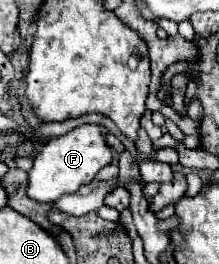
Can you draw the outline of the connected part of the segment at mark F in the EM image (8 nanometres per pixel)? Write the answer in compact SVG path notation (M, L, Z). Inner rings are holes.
M79 125L73 131L53 137L43 145L43 149L35 155L33 167L29 171L29 183L27 183L27 195L41 203L51 203L59 199L63 193L75 193L81 185L87 185L93 181L97 171L111 163L113 155L103 139L105 127L101 125Z

